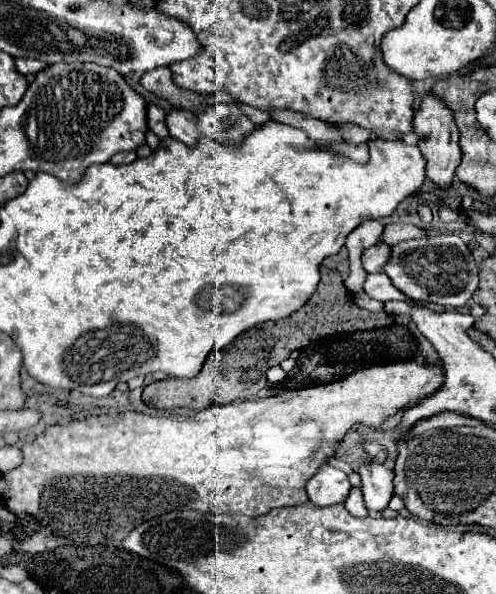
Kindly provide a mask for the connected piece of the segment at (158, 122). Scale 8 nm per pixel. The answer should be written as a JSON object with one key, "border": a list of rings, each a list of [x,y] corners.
{"border":[[[147,105],[147,125],[155,135],[159,135],[159,139],[169,135],[165,127],[165,111],[157,105]]]}

